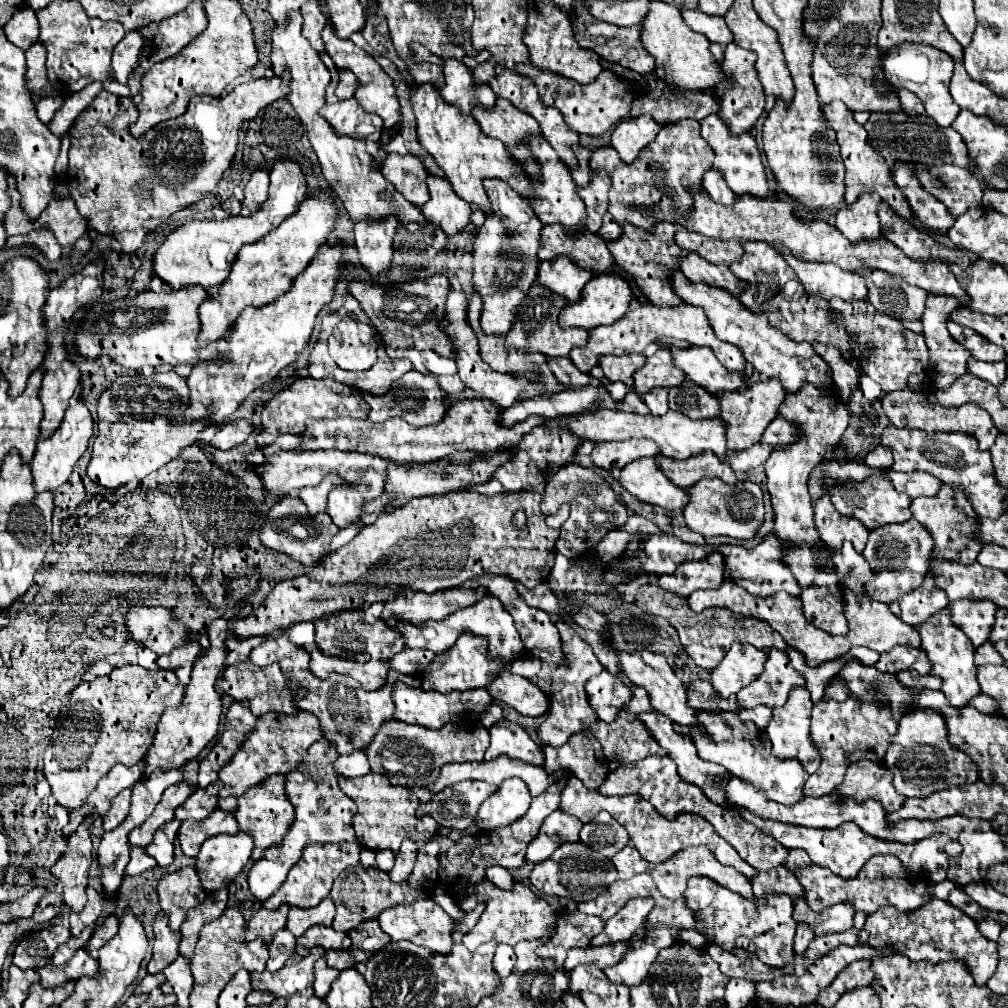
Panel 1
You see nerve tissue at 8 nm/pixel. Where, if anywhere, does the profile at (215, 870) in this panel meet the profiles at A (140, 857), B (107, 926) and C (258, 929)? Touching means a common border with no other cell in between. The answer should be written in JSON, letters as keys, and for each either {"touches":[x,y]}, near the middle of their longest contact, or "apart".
{"A":"apart","B":"apart","C":"apart"}

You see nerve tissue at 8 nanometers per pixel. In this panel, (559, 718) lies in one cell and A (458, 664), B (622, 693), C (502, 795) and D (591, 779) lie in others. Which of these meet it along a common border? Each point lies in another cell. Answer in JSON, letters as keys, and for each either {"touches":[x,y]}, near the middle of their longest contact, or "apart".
{"A":"apart","B":{"touches":[588,698]},"C":"apart","D":{"touches":[566,741]}}

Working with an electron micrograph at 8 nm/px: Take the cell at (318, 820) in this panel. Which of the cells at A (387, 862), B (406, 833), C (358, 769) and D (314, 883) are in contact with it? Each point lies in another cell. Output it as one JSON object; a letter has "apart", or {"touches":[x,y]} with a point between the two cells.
{"A":"apart","B":{"touches":[354,806]},"C":{"touches":[334,769]},"D":{"touches":[301,856]}}

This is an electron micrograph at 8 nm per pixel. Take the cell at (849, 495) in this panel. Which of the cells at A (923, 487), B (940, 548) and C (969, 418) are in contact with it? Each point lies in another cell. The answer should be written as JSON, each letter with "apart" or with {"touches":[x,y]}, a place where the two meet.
{"A":{"touches":[894,487]},"B":{"touches":[910,509]},"C":"apart"}

